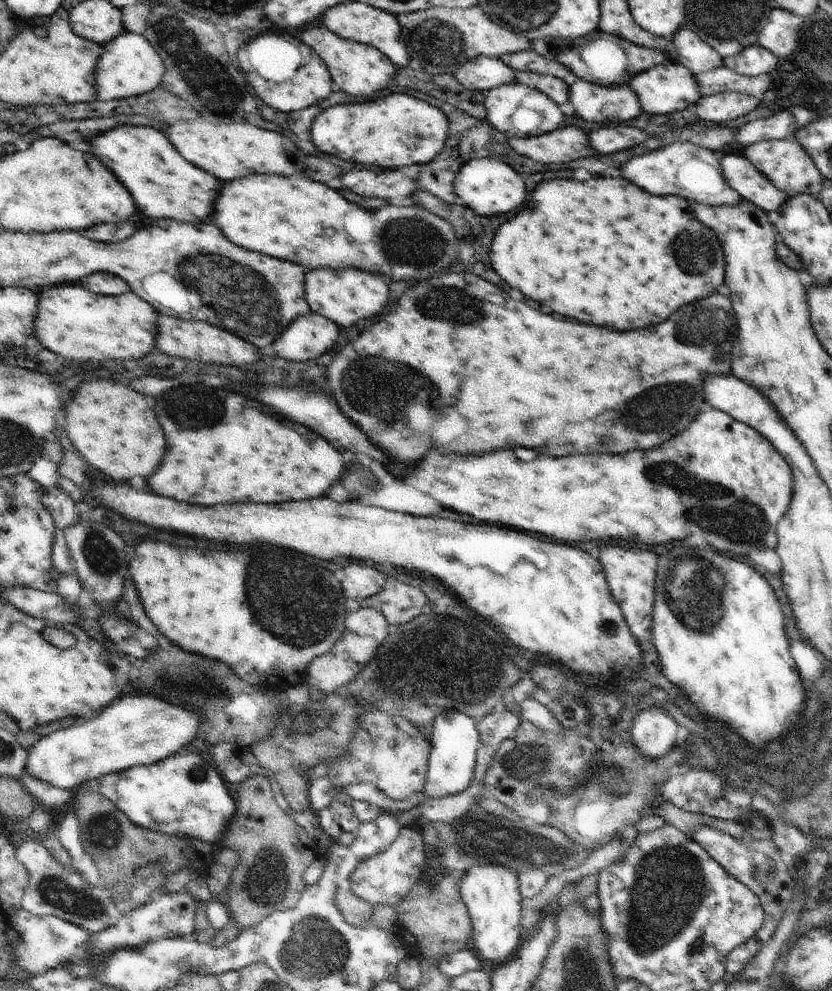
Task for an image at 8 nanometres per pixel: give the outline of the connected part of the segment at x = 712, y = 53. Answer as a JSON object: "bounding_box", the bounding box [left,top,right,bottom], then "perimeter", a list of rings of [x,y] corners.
{"bounding_box":[672,27,723,75],"perimeter":[[[683,27],[672,38],[674,59],[689,68],[694,75],[713,71],[723,65],[723,57],[707,42],[700,40],[692,30]]]}

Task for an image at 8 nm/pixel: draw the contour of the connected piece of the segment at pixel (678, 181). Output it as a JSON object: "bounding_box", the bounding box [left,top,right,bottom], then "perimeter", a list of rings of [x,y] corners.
{"bounding_box":[624,143,744,207],"perimeter":[[[672,143],[647,155],[633,156],[634,160],[624,166],[624,178],[652,194],[664,197],[674,195],[713,207],[736,206],[744,200],[736,190],[726,184],[720,156],[713,150],[692,143]]]}

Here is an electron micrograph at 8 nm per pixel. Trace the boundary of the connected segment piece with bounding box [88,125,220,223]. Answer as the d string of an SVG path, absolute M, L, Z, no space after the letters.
M120 125L92 140L92 152L88 153L119 178L144 216L156 220L174 218L178 222L210 223L219 197L220 180L182 157L163 131L154 127Z

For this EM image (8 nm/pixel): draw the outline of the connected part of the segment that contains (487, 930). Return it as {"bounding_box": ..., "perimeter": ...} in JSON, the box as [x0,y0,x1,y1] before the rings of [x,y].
{"bounding_box":[461,863,523,963],"perimeter":[[[498,863],[472,865],[463,876],[461,897],[469,912],[473,937],[470,947],[481,959],[505,963],[520,948],[523,928],[521,925],[522,895],[519,891],[519,872]]]}

